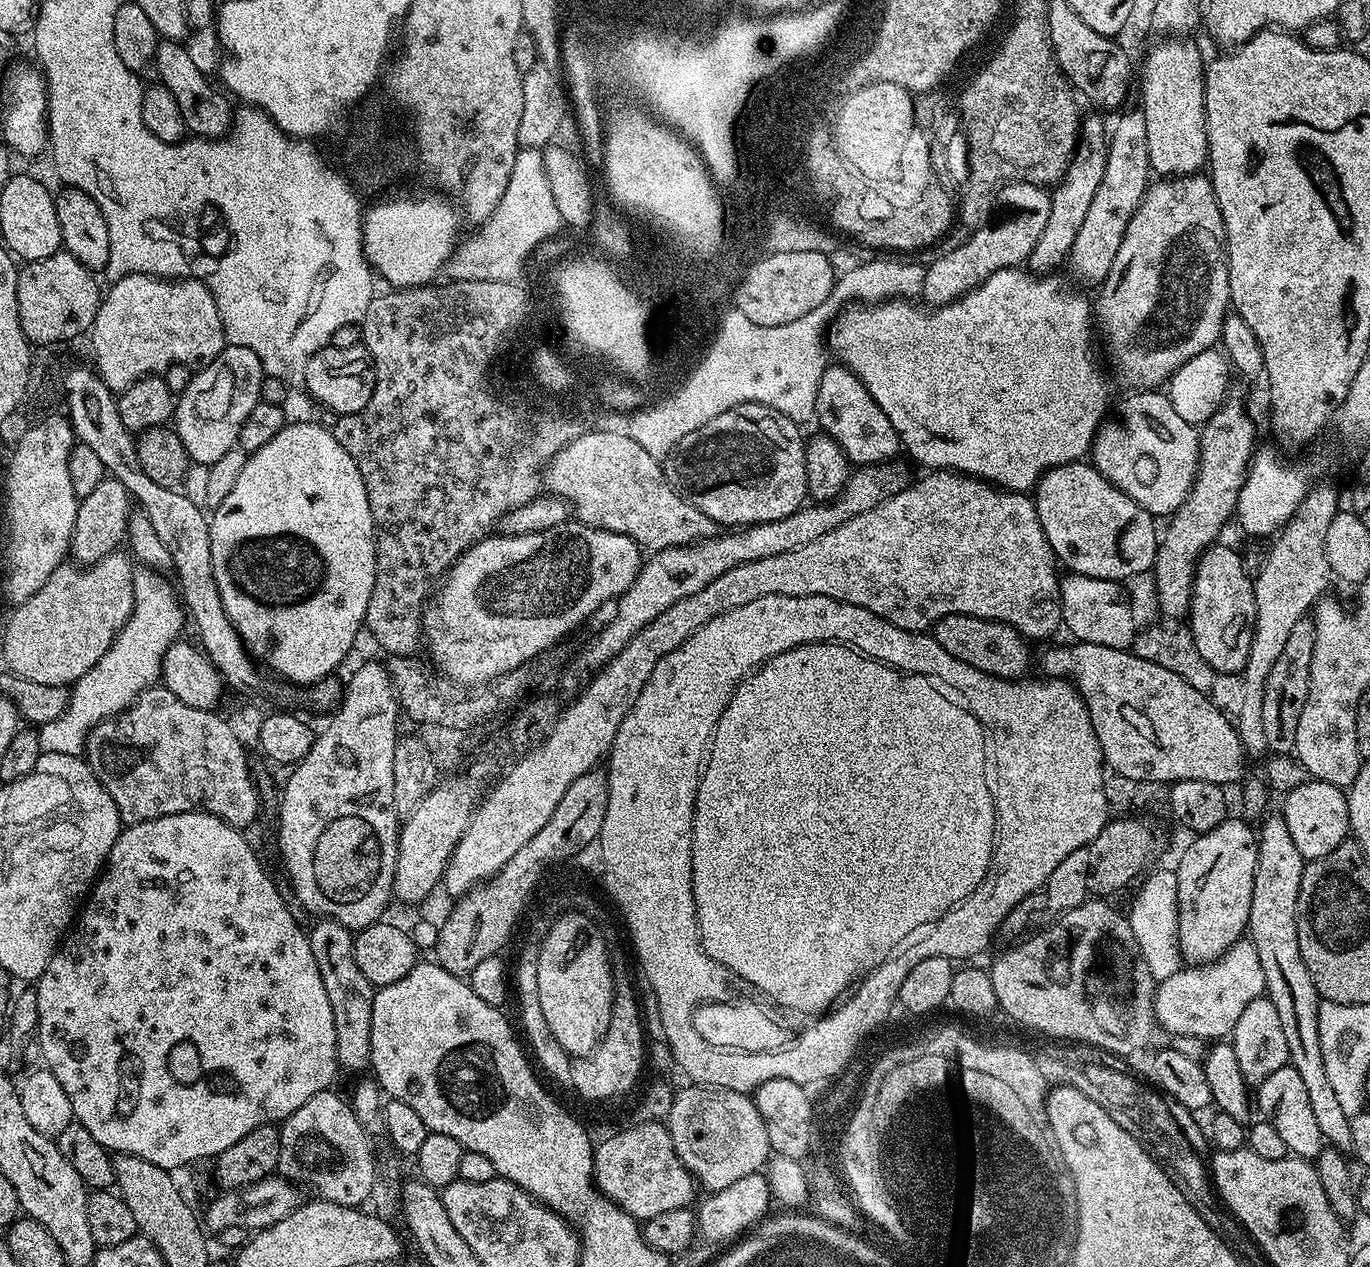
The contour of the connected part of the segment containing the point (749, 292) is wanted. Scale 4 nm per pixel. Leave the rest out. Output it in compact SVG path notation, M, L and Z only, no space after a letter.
M798 253L798 254L764 254L761 260L756 260L747 265L743 270L743 276L734 289L735 311L746 314L750 322L758 326L786 326L786 322L794 322L814 306L822 306L830 294L833 284L836 282L837 273L832 272L832 260L822 253Z

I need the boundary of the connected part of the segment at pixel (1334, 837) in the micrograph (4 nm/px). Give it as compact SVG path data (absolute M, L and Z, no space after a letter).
M1308 778L1303 784L1290 789L1283 800L1282 815L1286 830L1290 830L1290 838L1294 840L1294 846L1298 846L1298 854L1302 854L1305 861L1322 858L1349 839L1348 798L1345 789L1330 786L1330 782Z

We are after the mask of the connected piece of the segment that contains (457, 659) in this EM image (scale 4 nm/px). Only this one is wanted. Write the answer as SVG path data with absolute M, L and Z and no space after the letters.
M567 522L560 527L542 530L538 533L518 534L517 536L503 536L489 534L470 546L448 569L442 583L435 589L430 603L422 612L422 636L425 641L432 643L431 667L445 680L456 686L463 686L468 690L476 690L481 686L491 685L500 675L506 674L515 668L532 662L535 656L543 654L547 648L552 648L563 636L568 636L583 620L588 620L604 603L615 602L620 599L624 591L632 585L636 575L640 573L642 550L626 534L614 534L601 528L589 528L587 524Z

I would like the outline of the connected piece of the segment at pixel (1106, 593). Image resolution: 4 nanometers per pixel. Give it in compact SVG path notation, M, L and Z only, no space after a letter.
M1065 573L1060 579L1060 617L1063 627L1074 636L1074 640L1084 643L1102 644L1116 649L1129 649L1136 638L1138 627L1134 622L1129 598L1125 587L1108 579L1090 578L1089 575Z

